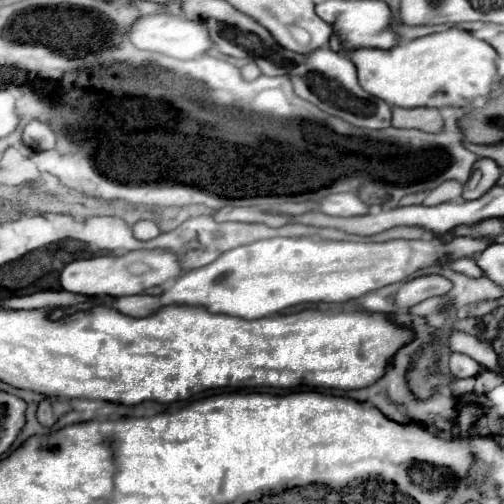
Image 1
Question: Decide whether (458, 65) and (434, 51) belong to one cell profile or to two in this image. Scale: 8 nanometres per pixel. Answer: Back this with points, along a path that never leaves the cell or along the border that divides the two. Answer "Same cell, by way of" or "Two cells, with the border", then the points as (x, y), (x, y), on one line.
Same cell, by way of (447, 57)

